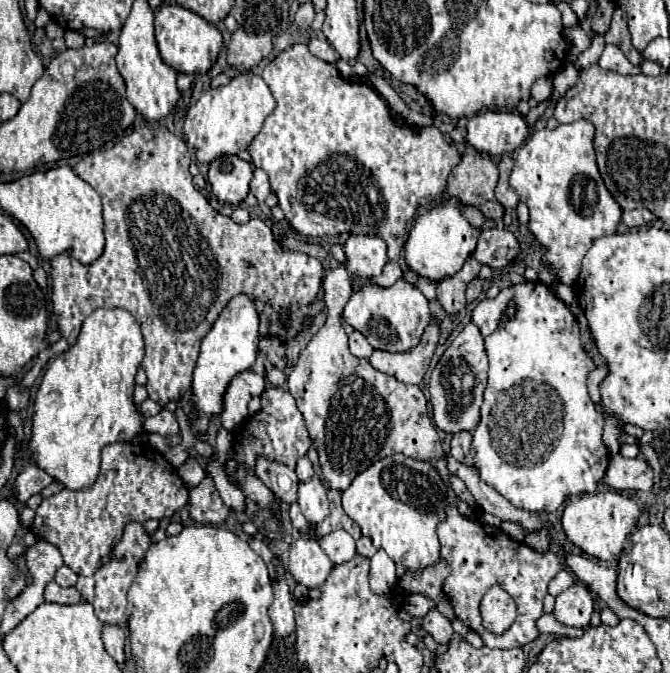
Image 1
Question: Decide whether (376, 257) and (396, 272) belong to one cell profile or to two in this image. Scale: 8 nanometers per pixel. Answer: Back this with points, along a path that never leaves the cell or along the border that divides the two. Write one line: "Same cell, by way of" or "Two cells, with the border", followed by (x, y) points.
Two cells, with the border (370, 280), (382, 274), (384, 265), (389, 260)

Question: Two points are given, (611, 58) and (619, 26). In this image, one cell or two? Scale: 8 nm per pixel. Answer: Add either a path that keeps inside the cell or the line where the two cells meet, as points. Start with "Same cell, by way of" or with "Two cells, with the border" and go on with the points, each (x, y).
Two cells, with the border (605, 44), (611, 43), (615, 45), (634, 65), (639, 66)

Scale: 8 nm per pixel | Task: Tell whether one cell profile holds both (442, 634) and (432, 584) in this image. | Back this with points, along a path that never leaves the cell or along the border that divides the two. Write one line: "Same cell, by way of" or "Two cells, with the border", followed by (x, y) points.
Two cells, with the border (436, 608), (438, 611), (440, 611), (440, 613), (442, 613), (442, 615), (444, 615), (444, 617), (447, 617), (452, 622)

